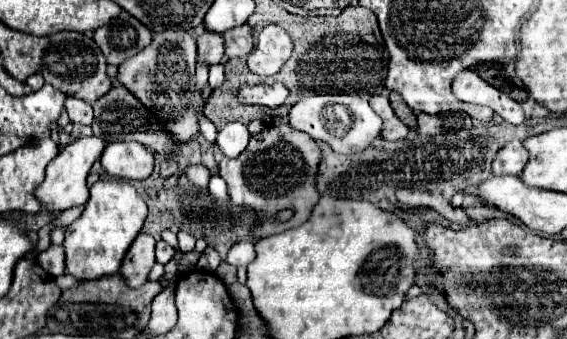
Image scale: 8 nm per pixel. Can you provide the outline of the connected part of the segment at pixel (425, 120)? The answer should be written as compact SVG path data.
M419 113L419 115L417 115L417 121L419 121L417 131L423 133L423 135L439 135L439 133L443 131L443 129L441 129L441 117L439 117L439 115Z

